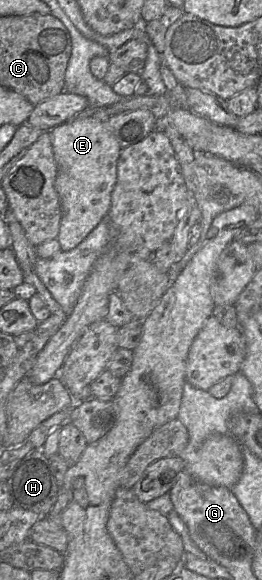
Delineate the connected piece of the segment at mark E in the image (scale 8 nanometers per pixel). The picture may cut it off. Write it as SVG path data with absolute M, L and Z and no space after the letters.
M75 116L71 120L54 127L50 133L57 166L55 188L59 195L62 214L57 239L61 250L69 251L78 246L108 214L111 194L117 179L117 161L122 148L107 126L106 120L93 117Z

